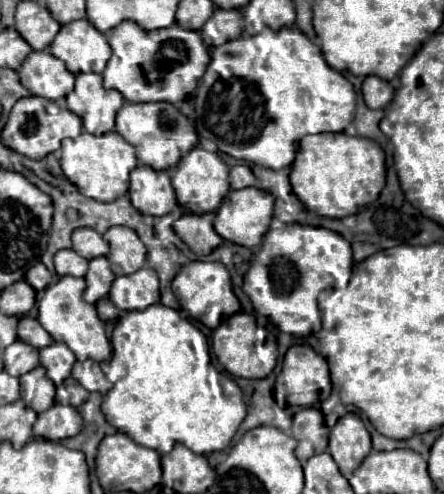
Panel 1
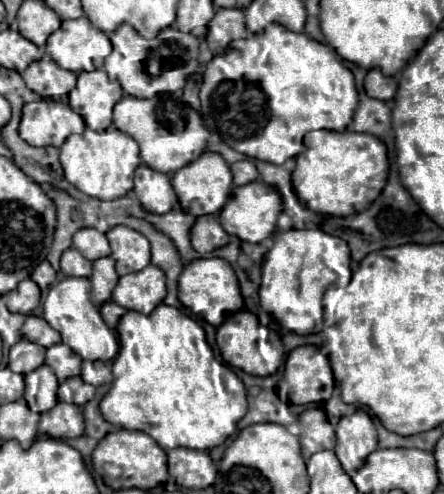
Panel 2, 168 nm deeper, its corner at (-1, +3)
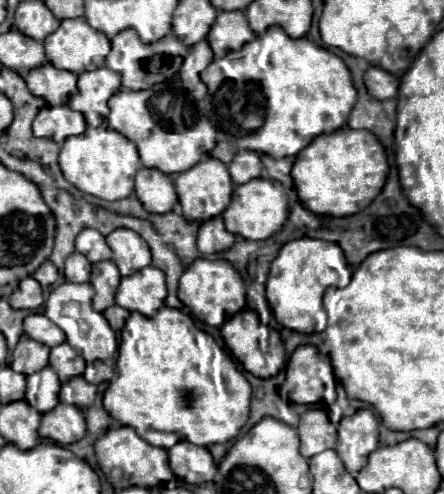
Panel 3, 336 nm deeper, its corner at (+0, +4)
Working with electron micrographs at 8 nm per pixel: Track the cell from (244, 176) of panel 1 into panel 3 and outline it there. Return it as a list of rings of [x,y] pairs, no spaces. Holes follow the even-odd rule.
[[[251,150],[239,152],[227,168],[229,168],[231,178],[233,178],[235,184],[245,184],[247,180],[259,178],[261,172],[263,172],[259,154],[257,154],[257,152],[251,152]]]

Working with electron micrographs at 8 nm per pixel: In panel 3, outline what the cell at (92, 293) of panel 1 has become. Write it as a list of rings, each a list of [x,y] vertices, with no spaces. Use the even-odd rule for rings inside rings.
[[[103,260],[103,262],[93,264],[91,284],[95,288],[93,308],[97,312],[103,312],[105,308],[115,304],[113,296],[115,296],[115,290],[119,286],[119,280],[121,280],[121,274],[119,274],[119,268],[115,268],[115,262]]]

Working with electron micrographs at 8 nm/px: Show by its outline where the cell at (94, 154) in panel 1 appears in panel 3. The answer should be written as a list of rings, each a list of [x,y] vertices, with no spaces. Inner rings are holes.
[[[101,126],[101,128],[87,128],[79,136],[69,136],[61,146],[59,166],[65,180],[69,180],[81,192],[97,196],[101,200],[121,200],[131,196],[133,178],[135,172],[141,168],[141,160],[131,140],[115,132],[113,128]]]

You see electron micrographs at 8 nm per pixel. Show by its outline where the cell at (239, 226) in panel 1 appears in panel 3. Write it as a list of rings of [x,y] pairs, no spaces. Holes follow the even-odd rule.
[[[255,178],[255,180],[249,180],[247,184],[241,184],[235,188],[235,192],[231,196],[231,204],[223,212],[223,220],[225,220],[225,228],[231,234],[239,234],[247,240],[265,240],[281,230],[283,222],[287,220],[287,214],[289,214],[287,194],[285,194],[283,186],[277,180]]]

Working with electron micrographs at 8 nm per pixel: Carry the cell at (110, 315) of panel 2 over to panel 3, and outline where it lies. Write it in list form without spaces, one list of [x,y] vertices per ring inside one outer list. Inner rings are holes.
[[[111,306],[111,308],[107,308],[107,312],[103,312],[103,316],[107,318],[107,322],[109,322],[109,326],[115,330],[115,332],[119,332],[121,328],[123,328],[123,324],[125,324],[125,320],[129,318],[129,310],[125,310],[125,308],[121,308],[121,306]]]

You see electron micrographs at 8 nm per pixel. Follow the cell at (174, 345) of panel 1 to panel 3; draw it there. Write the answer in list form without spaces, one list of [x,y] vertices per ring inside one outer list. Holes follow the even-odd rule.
[[[169,306],[159,308],[159,312],[151,318],[131,312],[121,330],[117,378],[109,382],[103,396],[103,406],[111,418],[123,426],[135,428],[143,440],[165,450],[175,446],[179,440],[187,440],[197,446],[211,446],[217,442],[229,442],[239,434],[249,416],[249,400],[251,384],[247,378],[216,341],[195,326],[191,316]]]

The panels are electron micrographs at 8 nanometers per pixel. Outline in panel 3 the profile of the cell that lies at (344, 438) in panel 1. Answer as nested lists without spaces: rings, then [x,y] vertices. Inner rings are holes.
[[[367,408],[357,410],[353,416],[347,416],[337,424],[337,434],[339,434],[339,438],[337,438],[335,452],[343,460],[347,472],[351,472],[351,474],[359,472],[367,464],[367,456],[379,446],[379,422],[377,422],[377,416]]]

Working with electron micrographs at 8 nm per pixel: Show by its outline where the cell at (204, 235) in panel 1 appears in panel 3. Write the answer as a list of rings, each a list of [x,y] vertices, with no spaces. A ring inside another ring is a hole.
[[[215,216],[215,218],[207,220],[207,222],[203,222],[201,228],[199,228],[197,248],[199,248],[199,252],[203,252],[203,254],[223,252],[223,250],[231,248],[233,242],[235,242],[235,236],[225,230],[221,216]]]

